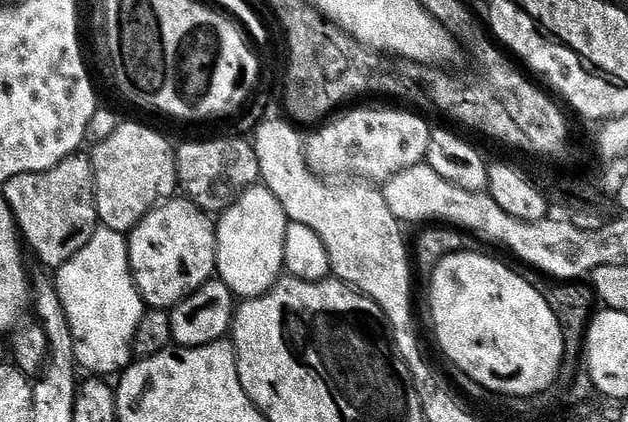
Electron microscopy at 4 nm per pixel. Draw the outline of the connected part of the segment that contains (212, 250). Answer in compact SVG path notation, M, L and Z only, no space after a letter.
M174 197L163 202L143 217L135 225L132 232L133 238L138 238L138 243L146 247L150 256L146 259L146 271L142 267L135 266L132 274L134 284L138 287L138 292L142 294L143 304L150 307L166 307L173 309L180 300L187 299L198 287L207 282L216 271L216 227L211 216L199 209L197 205L191 203L185 197Z

